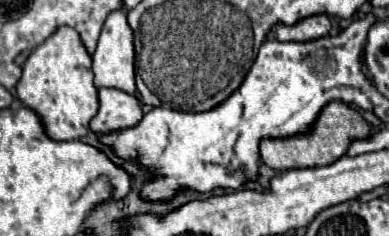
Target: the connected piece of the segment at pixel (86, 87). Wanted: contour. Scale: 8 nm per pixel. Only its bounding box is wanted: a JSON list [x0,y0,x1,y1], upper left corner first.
[17,26,99,140]

